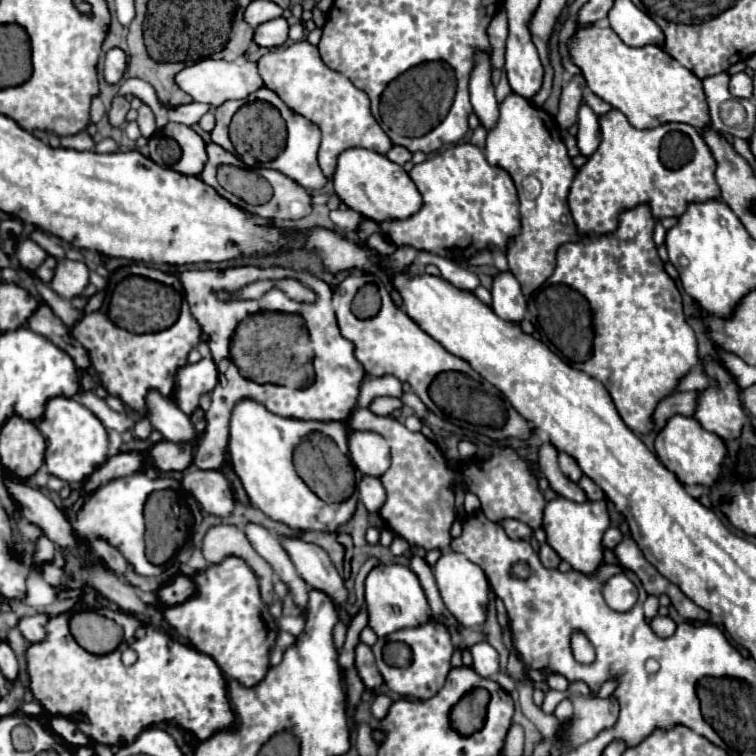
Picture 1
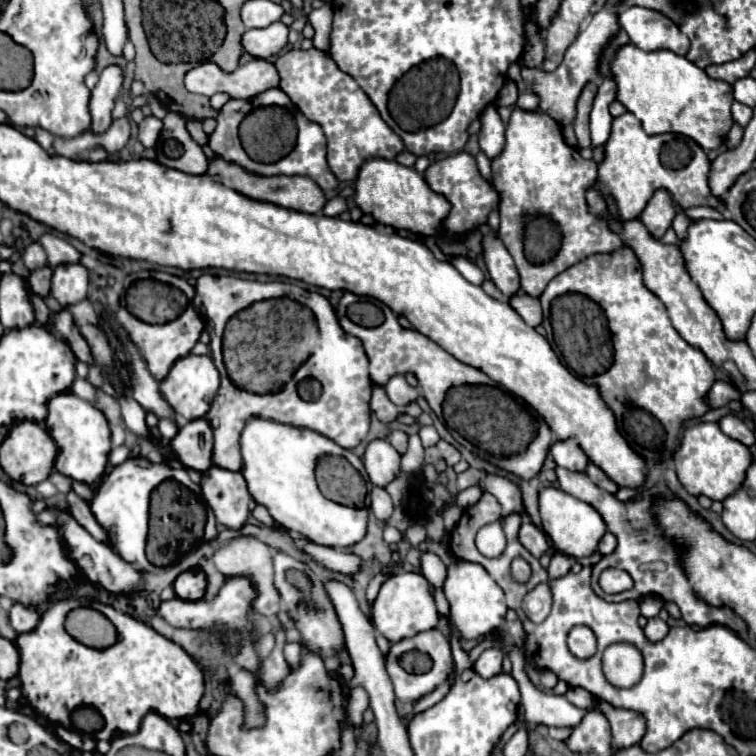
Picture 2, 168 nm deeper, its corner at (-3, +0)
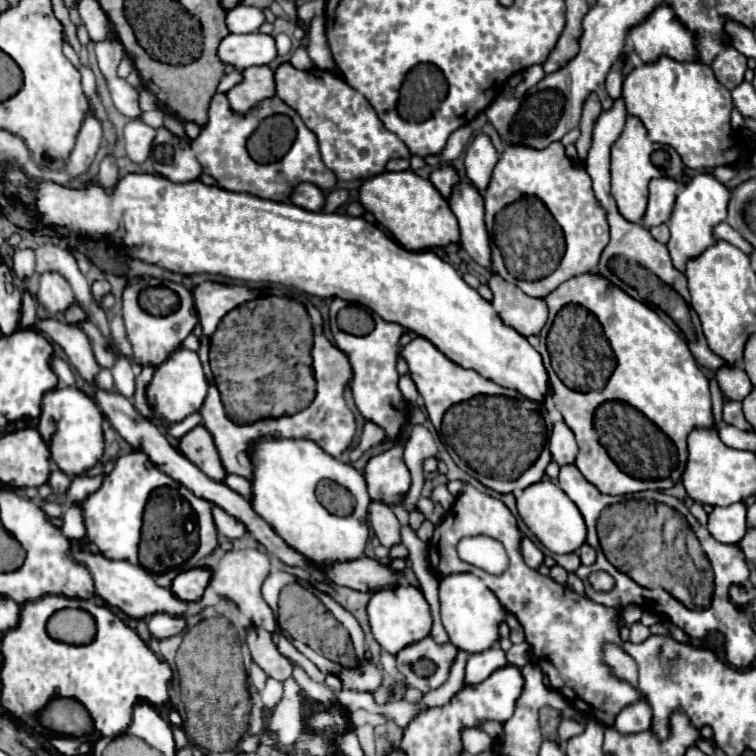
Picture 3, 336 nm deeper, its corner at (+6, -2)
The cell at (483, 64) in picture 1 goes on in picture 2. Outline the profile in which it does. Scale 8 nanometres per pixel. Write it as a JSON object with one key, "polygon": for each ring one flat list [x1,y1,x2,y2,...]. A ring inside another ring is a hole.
{"polygon":[[491,103,483,109,481,113,481,131,479,131,479,145,483,149,483,153,493,159,495,155,499,155,499,151,503,149,503,139,505,139,505,123,501,121,497,107]]}

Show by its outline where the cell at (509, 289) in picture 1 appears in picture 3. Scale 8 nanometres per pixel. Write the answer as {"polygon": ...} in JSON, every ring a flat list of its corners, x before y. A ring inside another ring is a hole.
{"polygon":[[460,181,452,187,448,203,460,223,460,245,462,249,488,273,490,265,490,239,484,227,484,199,470,181]]}

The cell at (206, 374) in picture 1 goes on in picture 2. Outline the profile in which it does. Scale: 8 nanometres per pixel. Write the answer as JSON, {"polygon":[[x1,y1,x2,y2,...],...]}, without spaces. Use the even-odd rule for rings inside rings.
{"polygon":[[185,355,171,367,169,375,161,381,161,391,163,391,163,397,171,403,171,407,175,407,175,411,179,411,183,419,193,421,193,419,205,417,213,403,213,397,219,391,219,371,213,365,211,357,207,355,201,355,201,357]]}

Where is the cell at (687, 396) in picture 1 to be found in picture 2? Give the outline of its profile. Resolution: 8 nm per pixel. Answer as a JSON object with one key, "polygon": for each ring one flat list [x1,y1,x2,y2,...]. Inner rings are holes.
{"polygon":[[715,381,711,391,707,393,705,401,707,401,709,409,719,409,719,407,725,407,731,399,739,399,739,397,741,397,741,393,731,383]]}

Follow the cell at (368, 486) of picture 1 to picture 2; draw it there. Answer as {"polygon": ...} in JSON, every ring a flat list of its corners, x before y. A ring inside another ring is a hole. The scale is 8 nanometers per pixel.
{"polygon":[[373,487,373,491,371,491,371,511,375,513,377,519,383,519,383,521,387,521,391,517,393,501,383,487]]}

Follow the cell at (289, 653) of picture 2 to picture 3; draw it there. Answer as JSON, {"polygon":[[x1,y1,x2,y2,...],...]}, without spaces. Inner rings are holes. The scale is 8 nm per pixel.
{"polygon":[[294,679,284,681,284,699,274,713,266,719,266,731,276,735,278,749,290,751,298,735,304,731,300,721,300,703,298,703,298,683]]}

